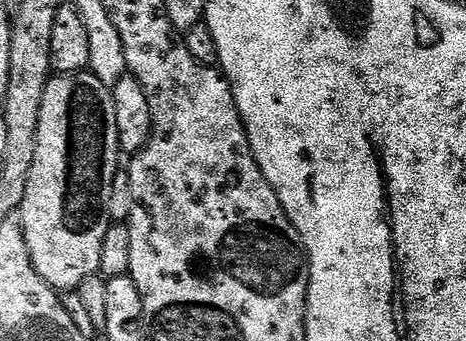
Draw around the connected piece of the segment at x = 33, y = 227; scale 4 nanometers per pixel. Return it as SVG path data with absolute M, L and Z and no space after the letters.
M87 70L51 75L40 102L40 126L36 134L36 154L28 174L28 190L20 209L24 238L40 278L59 290L76 290L100 269L100 246L110 228L110 199L118 176L118 131L114 93L100 78Z

